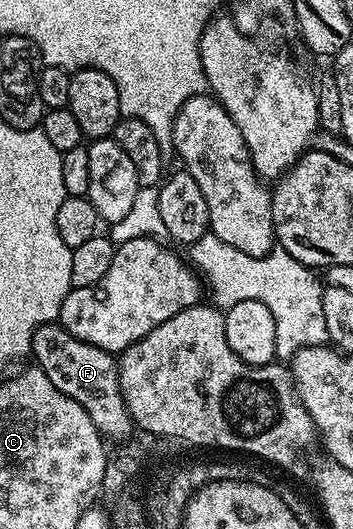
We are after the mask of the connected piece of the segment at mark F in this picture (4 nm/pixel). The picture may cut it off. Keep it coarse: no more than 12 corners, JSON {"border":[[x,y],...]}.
{"border":[[44,324],[30,354],[103,439],[135,433],[115,355]]}

